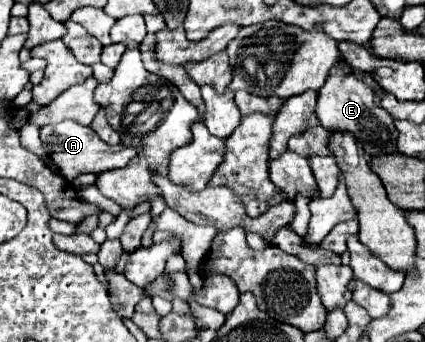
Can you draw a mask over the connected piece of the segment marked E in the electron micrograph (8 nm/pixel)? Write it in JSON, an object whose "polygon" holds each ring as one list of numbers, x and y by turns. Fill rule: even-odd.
{"polygon":[[338,67,338,71,334,71,334,75,330,75,330,79,326,79,322,89,318,91,316,115,320,119,320,125,328,131,352,133,370,157,398,153,398,129,394,127,394,119,374,103,374,91,368,85,342,67]]}

